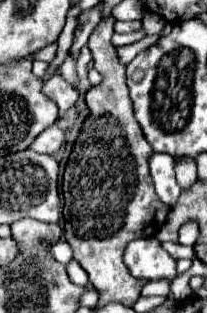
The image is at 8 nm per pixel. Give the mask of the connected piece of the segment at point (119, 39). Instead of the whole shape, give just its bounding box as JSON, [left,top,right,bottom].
[113,30,145,46]

